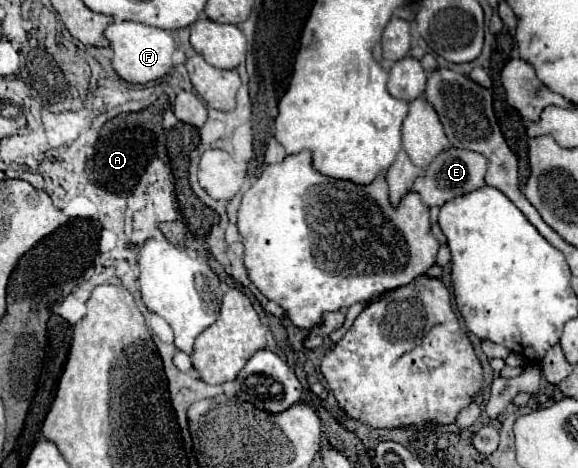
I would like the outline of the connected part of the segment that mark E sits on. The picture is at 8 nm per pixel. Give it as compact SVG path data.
M446 147L426 169L426 173L422 177L416 177L414 183L414 191L420 193L422 203L426 203L428 207L442 207L446 201L464 195L468 191L480 189L484 187L484 175L486 175L486 159L476 153L476 151L468 151L468 149L456 149L456 147Z

